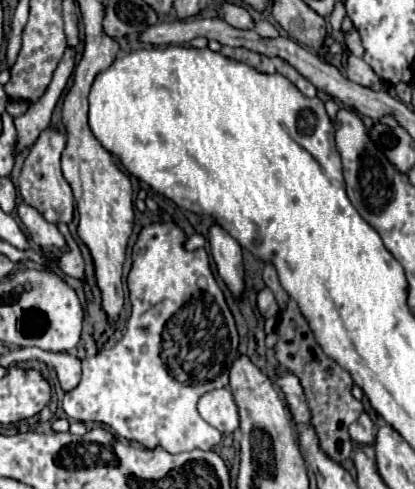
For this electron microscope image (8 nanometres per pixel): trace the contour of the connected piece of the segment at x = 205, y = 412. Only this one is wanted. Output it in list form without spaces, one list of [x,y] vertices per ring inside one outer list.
[[[216,389],[198,401],[198,411],[206,423],[224,435],[232,435],[240,427],[236,401],[230,389]]]

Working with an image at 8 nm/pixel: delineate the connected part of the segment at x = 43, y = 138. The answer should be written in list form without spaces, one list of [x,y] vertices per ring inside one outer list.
[[[52,127],[44,129],[44,133],[40,133],[38,141],[32,145],[32,149],[24,161],[22,173],[20,173],[22,199],[28,205],[36,207],[50,223],[56,223],[56,221],[68,223],[72,219],[72,213],[74,213],[72,189],[60,171],[60,155],[64,151],[64,145],[66,145],[66,137],[62,133],[58,133]]]

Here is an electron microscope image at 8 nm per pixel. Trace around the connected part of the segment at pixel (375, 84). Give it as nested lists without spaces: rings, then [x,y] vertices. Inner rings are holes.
[[[356,55],[348,57],[346,71],[348,71],[348,79],[362,85],[362,87],[372,87],[374,91],[384,89],[384,81],[370,69],[370,65],[364,63],[364,59],[360,59]]]

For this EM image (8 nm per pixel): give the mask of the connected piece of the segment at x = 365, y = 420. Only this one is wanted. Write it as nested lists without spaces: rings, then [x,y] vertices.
[[[362,411],[360,417],[356,419],[356,423],[350,425],[350,437],[352,437],[354,445],[356,445],[356,443],[360,443],[360,445],[374,443],[374,437],[376,437],[376,433],[374,433],[374,423],[372,423],[372,419],[368,417],[366,411]]]

